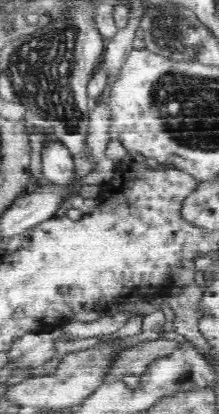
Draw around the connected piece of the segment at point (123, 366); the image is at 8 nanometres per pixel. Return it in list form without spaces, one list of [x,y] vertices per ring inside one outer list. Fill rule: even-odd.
[[[158,338],[157,340],[144,341],[136,346],[123,348],[112,361],[106,377],[122,379],[124,375],[141,375],[146,367],[164,354],[174,350],[174,340]]]

